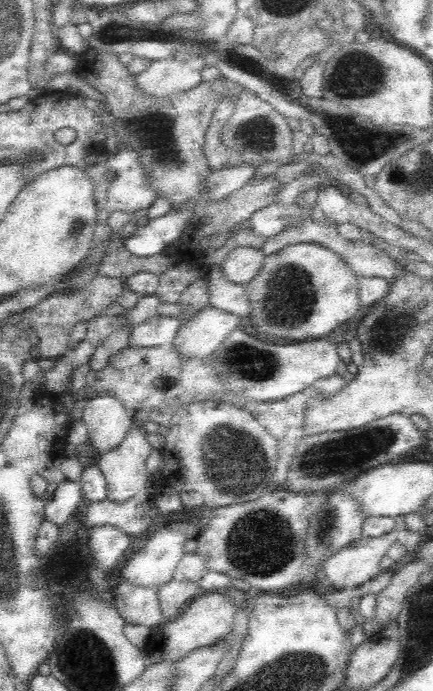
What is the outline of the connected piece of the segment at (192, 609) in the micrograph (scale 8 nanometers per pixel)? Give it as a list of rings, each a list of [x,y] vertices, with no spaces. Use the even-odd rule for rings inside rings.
[[[208,591],[203,596],[195,596],[188,603],[181,615],[173,620],[167,620],[162,624],[162,644],[159,644],[160,650],[154,652],[160,654],[160,660],[180,660],[195,648],[210,646],[223,640],[230,632],[236,605],[231,598],[228,598],[224,592]]]

